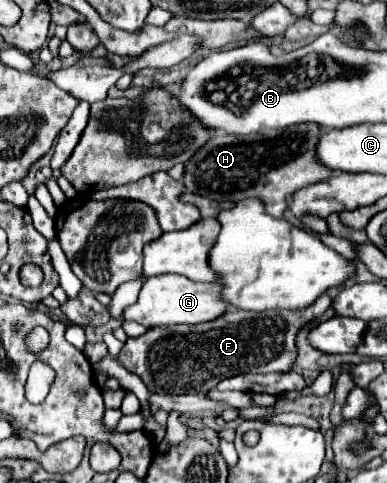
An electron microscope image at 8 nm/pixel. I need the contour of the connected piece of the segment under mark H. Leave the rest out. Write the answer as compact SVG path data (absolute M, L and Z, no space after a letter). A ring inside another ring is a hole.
M300 124L284 130L270 130L266 134L248 134L244 138L216 134L216 138L204 144L192 160L186 162L184 186L186 190L208 196L216 202L262 198L268 214L282 218L294 192L334 174L316 158L316 142L320 142L320 132L322 128L316 124Z

